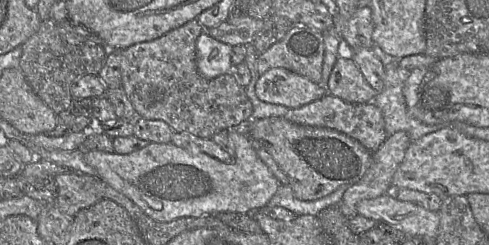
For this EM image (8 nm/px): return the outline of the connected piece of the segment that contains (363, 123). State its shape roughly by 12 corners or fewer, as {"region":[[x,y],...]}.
{"region":[[327,93],[284,117],[329,128],[372,153],[387,139],[373,102],[353,104]]}

